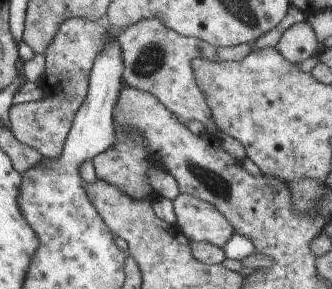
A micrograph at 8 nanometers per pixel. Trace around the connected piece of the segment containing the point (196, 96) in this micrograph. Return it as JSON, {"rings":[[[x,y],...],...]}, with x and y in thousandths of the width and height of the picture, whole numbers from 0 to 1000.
{"rings":[[[482,59],[440,62],[416,87],[395,87],[367,114],[367,204],[373,204],[377,294],[458,322],[503,377],[554,433],[578,415],[614,426],[627,446],[657,443],[645,412],[645,384],[620,322],[602,308],[578,232],[590,201],[639,204],[639,211],[723,215],[762,183],[756,152],[723,152],[708,163],[654,163],[630,145],[545,121],[524,100],[500,93]]]}

